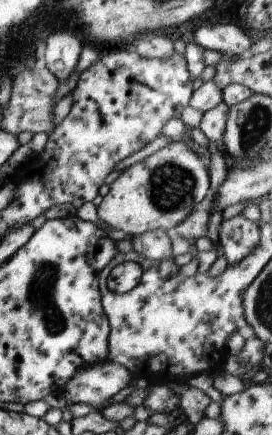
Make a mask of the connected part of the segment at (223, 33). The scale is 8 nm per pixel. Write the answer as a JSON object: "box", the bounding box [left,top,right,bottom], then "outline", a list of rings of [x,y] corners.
{"box":[194,23,253,59],"outline":[[[228,23],[198,27],[194,31],[194,42],[204,50],[219,51],[230,59],[242,55],[253,43],[240,27]]]}

